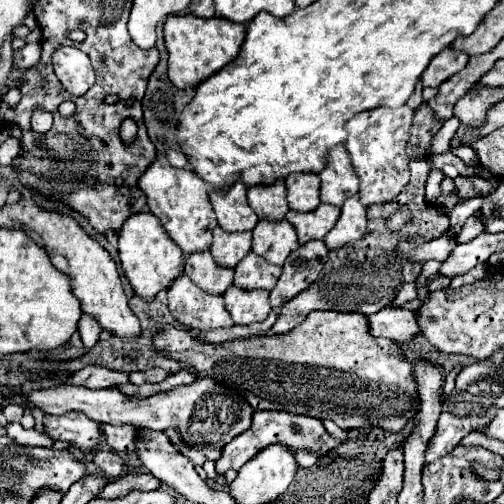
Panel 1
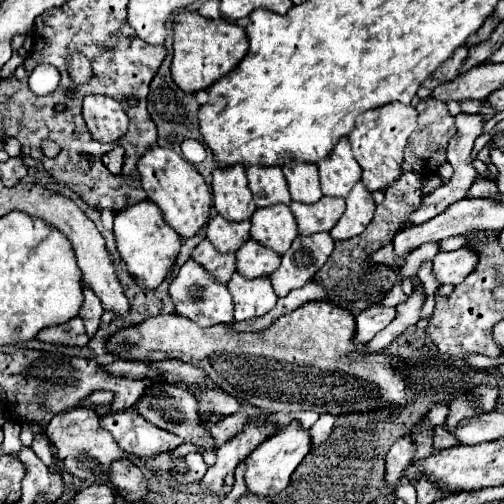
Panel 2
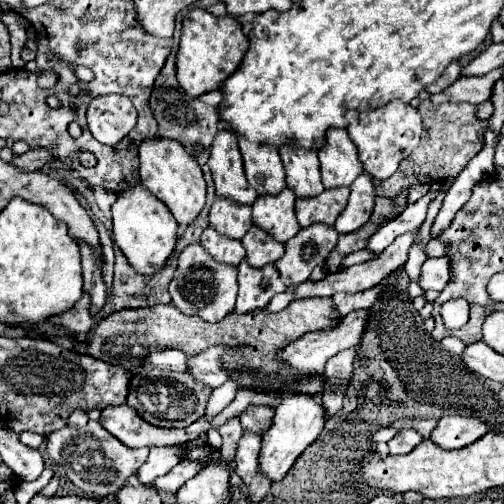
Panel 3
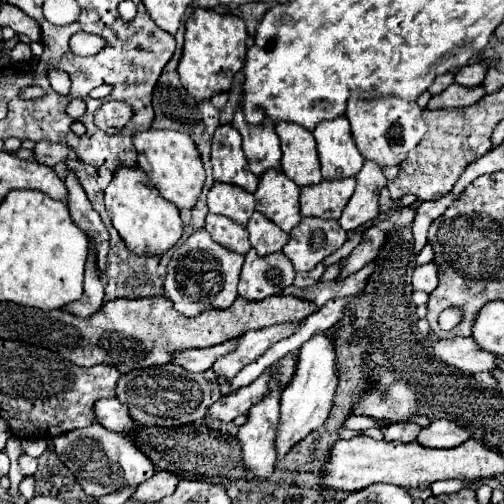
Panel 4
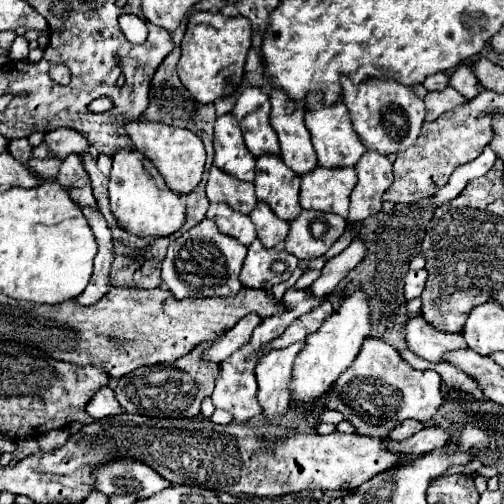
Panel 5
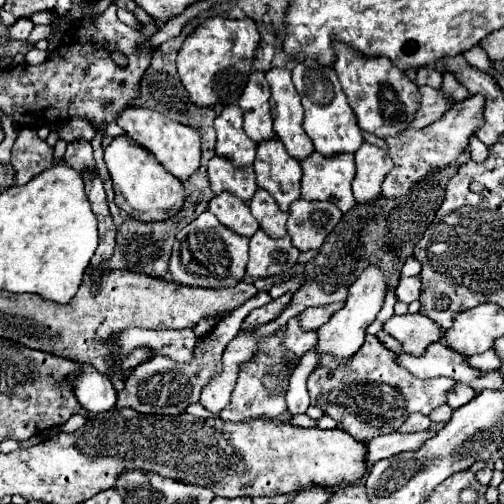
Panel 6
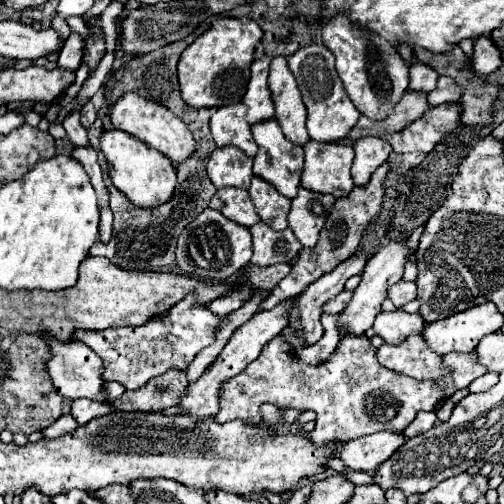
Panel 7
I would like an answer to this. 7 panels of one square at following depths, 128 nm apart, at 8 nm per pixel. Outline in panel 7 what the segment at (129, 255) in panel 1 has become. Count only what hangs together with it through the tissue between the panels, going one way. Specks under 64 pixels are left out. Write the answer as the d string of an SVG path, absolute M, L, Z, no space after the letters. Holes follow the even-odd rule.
M106 130L100 138L100 150L108 160L108 174L112 184L138 208L156 208L166 204L176 188L176 168L164 154L150 148L142 140L122 132L122 130Z

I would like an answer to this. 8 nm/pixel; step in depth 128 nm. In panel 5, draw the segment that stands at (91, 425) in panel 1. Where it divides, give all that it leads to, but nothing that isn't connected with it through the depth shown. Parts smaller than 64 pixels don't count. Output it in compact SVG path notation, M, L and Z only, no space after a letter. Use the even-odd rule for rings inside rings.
M110 460L108 464L94 468L92 476L94 490L106 496L136 494L138 498L150 498L170 486L168 480L136 460Z

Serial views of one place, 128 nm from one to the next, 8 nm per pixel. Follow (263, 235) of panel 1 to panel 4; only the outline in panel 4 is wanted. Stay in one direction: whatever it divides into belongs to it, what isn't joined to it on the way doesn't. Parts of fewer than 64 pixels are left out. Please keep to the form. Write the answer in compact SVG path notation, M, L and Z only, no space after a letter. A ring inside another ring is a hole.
M270 170L260 178L254 194L256 210L290 234L290 230L302 220L298 210L298 192L300 188L284 172Z

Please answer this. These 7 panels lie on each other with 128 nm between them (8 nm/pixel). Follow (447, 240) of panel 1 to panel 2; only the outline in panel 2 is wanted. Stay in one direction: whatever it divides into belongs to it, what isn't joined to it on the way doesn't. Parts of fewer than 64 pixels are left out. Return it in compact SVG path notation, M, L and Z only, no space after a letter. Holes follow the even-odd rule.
M388 244L386 248L378 250L372 258L374 258L374 262L380 262L380 264L388 264L388 266L402 266L402 264L406 262L408 254L404 254L404 256L396 256L394 246L392 246L392 244Z

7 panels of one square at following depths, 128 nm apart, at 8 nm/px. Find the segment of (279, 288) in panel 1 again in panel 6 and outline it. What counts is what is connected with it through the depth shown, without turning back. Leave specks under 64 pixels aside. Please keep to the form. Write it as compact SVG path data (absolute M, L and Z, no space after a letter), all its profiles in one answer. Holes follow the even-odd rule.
M298 198L290 206L288 234L300 252L320 250L340 220L342 212L332 202L308 202Z

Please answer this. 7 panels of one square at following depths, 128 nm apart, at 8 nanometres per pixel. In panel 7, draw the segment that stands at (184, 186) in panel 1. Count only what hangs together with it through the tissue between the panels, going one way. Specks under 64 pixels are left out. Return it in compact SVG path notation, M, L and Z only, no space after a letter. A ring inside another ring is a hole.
M124 94L110 112L110 122L116 130L124 130L132 136L136 136L138 140L146 142L148 146L152 146L154 150L162 152L166 158L172 160L172 164L182 164L184 160L188 160L188 156L192 156L192 152L196 150L196 140L192 136L192 132L186 128L186 124L174 116L168 108L164 108L162 104L156 104L148 98L142 98L138 94Z

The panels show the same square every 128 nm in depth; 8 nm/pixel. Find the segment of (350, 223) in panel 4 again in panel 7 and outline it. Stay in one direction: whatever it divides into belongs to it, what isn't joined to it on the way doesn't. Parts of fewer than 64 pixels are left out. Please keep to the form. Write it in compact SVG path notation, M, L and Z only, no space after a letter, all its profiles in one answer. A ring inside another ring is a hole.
M366 136L354 144L354 152L356 156L352 164L352 180L356 186L364 186L368 184L374 170L388 160L392 146L378 136Z

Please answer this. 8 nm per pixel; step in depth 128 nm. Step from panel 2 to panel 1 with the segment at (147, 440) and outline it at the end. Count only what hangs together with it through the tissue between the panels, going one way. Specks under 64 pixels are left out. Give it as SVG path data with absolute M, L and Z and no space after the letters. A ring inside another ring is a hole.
M100 426L106 438L106 444L116 452L132 452L136 450L136 428L134 426Z

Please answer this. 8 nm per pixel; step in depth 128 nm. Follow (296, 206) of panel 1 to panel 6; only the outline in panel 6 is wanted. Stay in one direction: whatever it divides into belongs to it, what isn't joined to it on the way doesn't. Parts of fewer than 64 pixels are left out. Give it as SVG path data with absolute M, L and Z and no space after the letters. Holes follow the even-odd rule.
M272 68L270 72L266 72L266 80L272 88L270 112L278 140L284 144L286 152L296 160L308 158L314 152L314 146L302 128L304 110L300 104L300 96L292 84L290 70Z

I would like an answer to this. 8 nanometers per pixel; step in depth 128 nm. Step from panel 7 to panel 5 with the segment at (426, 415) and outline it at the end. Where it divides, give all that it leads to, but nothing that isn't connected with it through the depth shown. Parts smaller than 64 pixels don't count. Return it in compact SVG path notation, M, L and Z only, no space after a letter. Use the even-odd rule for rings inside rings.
M404 420L398 428L394 428L390 434L388 434L388 438L390 440L406 440L406 438L410 438L412 434L416 434L416 432L420 432L424 426L422 426L422 422L418 422L418 420Z

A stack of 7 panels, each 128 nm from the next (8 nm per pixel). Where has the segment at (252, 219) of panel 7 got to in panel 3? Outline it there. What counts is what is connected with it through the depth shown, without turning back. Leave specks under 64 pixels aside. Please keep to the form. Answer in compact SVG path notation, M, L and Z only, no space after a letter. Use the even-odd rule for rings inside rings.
M206 228L206 230L202 232L200 244L204 246L204 250L206 250L214 260L220 260L220 264L238 266L238 264L244 260L242 242L232 240L232 238L224 238L224 236L216 234L212 228Z

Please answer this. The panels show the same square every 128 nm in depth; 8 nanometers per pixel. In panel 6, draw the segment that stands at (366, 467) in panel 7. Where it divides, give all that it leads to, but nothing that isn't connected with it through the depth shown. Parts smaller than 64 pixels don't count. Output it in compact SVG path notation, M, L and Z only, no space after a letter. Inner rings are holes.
M424 430L424 432L416 432L416 434L400 434L400 432L392 432L386 436L376 436L368 442L368 462L374 464L378 460L396 456L400 452L414 452L416 448L422 448L424 440L432 438L436 432L434 430Z

